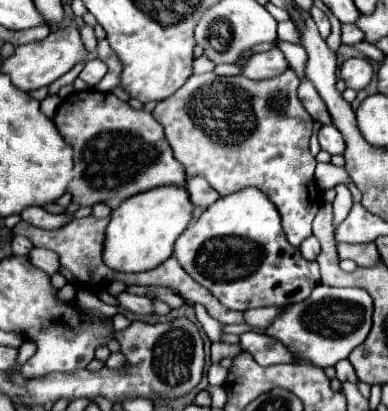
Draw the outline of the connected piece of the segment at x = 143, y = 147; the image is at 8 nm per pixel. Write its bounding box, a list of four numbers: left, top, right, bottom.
[53,90,185,210]

